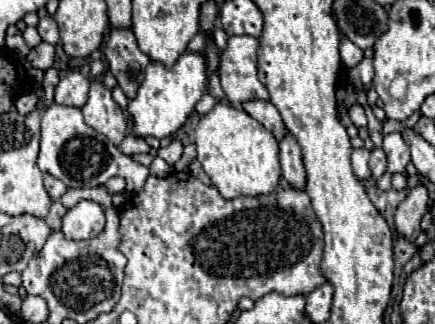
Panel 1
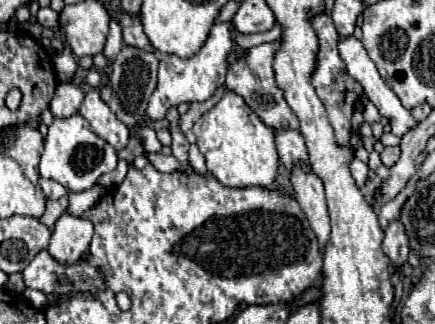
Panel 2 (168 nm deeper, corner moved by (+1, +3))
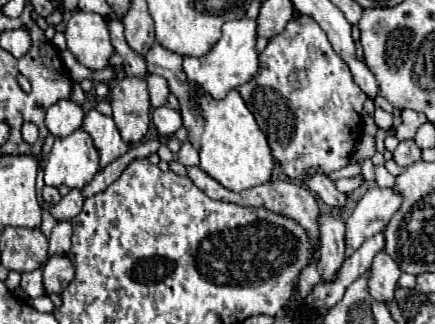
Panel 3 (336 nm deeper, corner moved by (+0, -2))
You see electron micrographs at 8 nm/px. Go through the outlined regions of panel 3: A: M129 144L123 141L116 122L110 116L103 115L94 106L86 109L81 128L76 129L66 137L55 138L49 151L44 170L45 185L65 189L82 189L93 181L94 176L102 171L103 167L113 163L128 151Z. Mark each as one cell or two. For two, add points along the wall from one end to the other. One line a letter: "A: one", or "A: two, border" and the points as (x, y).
A: two, border (80, 128), (93, 141), (99, 162), (103, 166)

